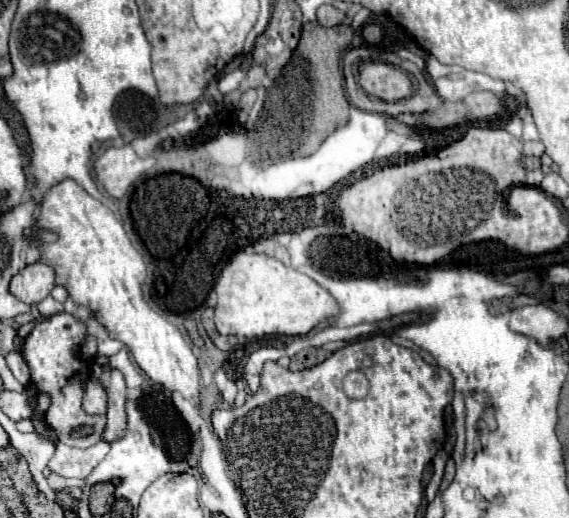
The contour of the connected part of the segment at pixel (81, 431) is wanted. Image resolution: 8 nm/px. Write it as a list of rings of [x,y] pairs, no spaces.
[[[57,312],[49,316],[45,322],[37,324],[33,332],[25,338],[23,344],[23,360],[29,366],[31,386],[51,398],[51,406],[45,412],[45,422],[57,434],[57,440],[67,446],[89,448],[101,440],[101,432],[105,426],[103,416],[89,416],[81,408],[81,398],[91,376],[91,366],[77,352],[87,334],[87,326],[67,312]]]

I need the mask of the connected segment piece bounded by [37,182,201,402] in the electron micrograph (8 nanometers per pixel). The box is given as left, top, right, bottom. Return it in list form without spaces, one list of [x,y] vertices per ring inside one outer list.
[[[61,182],[47,192],[45,202],[39,206],[37,226],[49,228],[59,236],[55,244],[43,246],[39,258],[55,268],[57,284],[65,284],[77,304],[89,306],[111,338],[125,342],[129,356],[131,350],[139,368],[153,382],[197,402],[201,380],[197,358],[179,328],[147,304],[143,296],[147,266],[115,214],[75,182]]]

